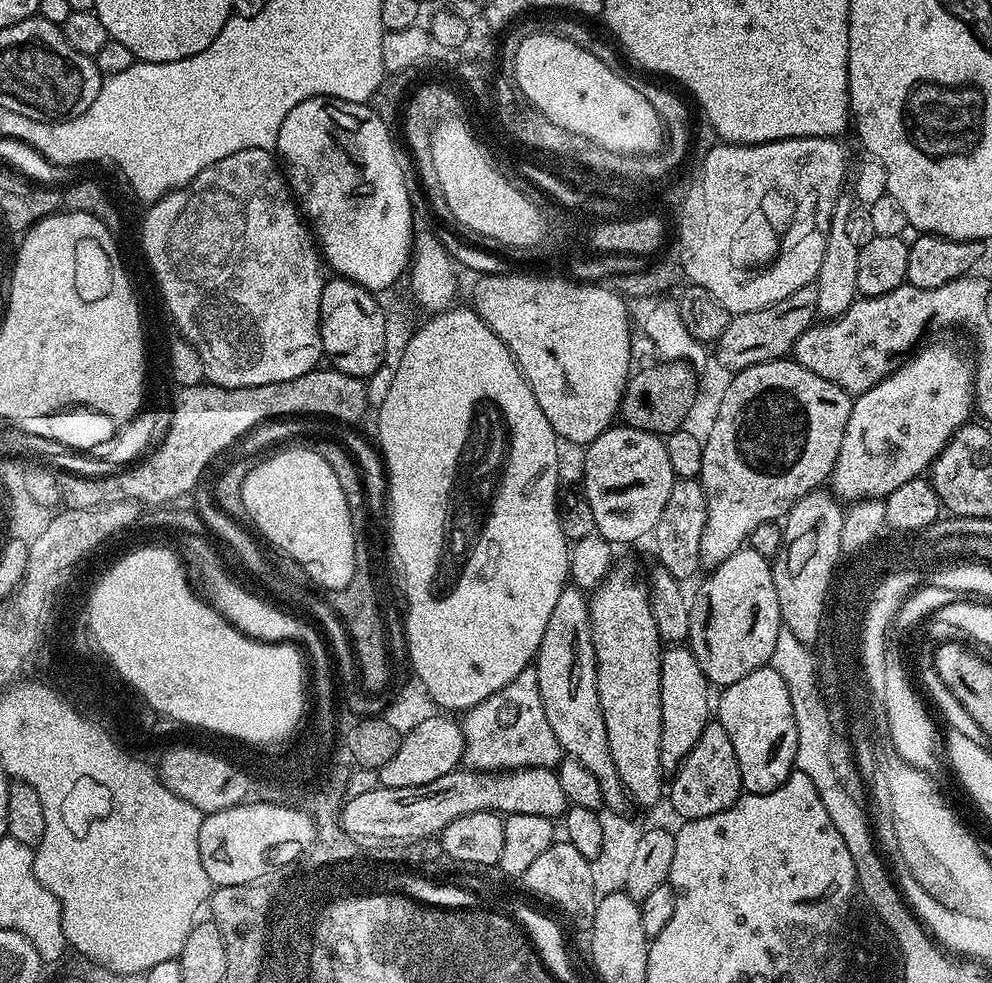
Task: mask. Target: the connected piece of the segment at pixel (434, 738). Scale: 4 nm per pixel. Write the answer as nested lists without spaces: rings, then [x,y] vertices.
[[[437,714],[426,718],[414,730],[403,733],[398,754],[378,769],[379,783],[385,788],[421,788],[446,774],[457,771],[464,759],[464,735],[459,723],[447,715]]]

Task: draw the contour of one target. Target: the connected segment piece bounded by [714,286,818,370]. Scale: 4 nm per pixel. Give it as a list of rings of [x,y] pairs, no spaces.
[[[812,286],[794,290],[790,298],[782,298],[782,302],[774,302],[762,310],[737,312],[729,319],[726,330],[722,330],[722,334],[714,342],[714,360],[724,368],[739,370],[767,360],[787,357],[795,349],[798,338],[802,338],[804,331],[812,327],[817,314],[816,289]]]

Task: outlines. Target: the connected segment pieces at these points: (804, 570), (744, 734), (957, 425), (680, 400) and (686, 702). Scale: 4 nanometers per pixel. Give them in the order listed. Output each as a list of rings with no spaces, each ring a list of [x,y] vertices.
[[[817,490],[801,498],[782,520],[784,542],[780,553],[771,561],[774,590],[778,590],[783,627],[802,643],[816,636],[816,624],[826,624],[824,603],[830,600],[828,587],[832,584],[836,563],[842,560],[839,539],[843,518],[841,505],[827,491]]]
[[[765,666],[727,685],[720,696],[718,722],[734,742],[738,770],[742,774],[742,789],[753,796],[765,796],[778,790],[794,771],[798,730],[794,710],[790,706],[790,690],[778,670]]]
[[[927,344],[913,351],[903,361],[905,364],[901,363],[885,380],[853,399],[850,418],[842,434],[842,446],[830,477],[830,492],[837,501],[855,502],[889,496],[902,486],[902,482],[917,479],[923,468],[924,471],[931,469],[932,461],[947,446],[952,435],[969,423],[971,416],[968,415],[974,412],[974,372],[969,359],[967,362],[948,344]]]
[[[657,363],[653,368],[644,368],[641,372],[633,371],[629,375],[619,415],[622,420],[624,416],[623,423],[627,427],[667,438],[670,433],[679,432],[685,427],[684,419],[692,412],[692,403],[696,400],[697,373],[689,363]]]
[[[668,646],[660,658],[660,697],[662,698],[662,742],[660,767],[665,773],[675,773],[690,754],[694,742],[702,738],[702,730],[710,723],[708,716],[708,691],[710,685],[698,666],[691,648]]]

